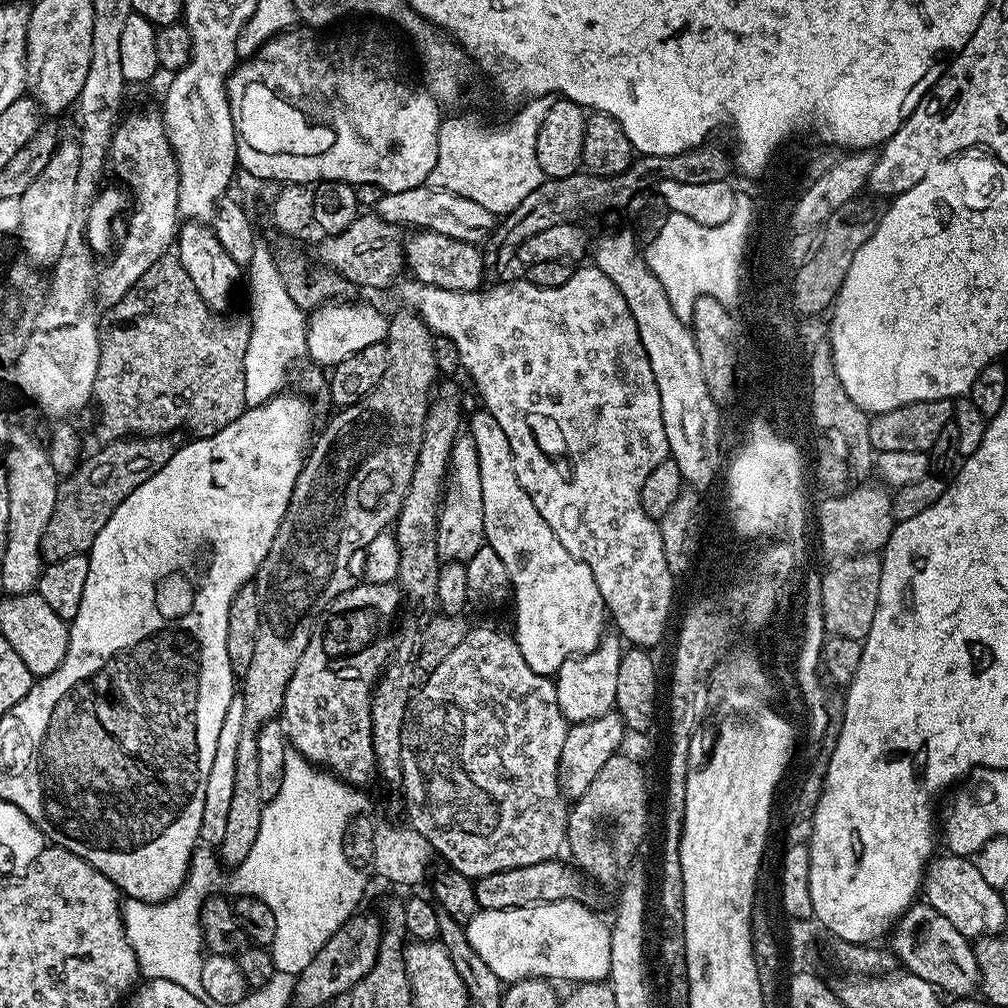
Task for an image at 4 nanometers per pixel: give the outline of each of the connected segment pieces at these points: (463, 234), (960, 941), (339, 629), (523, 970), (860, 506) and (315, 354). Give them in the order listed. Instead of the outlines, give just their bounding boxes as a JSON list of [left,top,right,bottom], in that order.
[[374,186,498,245],[891,902,980,998],[282,582,402,786],[464,899,610,982],[814,483,894,558],[306,302,388,370]]

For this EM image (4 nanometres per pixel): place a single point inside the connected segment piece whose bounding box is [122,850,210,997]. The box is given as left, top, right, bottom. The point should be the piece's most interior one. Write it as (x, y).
(166, 939)

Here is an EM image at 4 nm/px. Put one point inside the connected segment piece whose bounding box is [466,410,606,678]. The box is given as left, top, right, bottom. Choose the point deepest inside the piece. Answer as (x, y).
(560, 613)

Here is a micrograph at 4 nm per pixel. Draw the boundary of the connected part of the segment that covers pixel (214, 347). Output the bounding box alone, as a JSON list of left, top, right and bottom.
[92,254,251,442]

